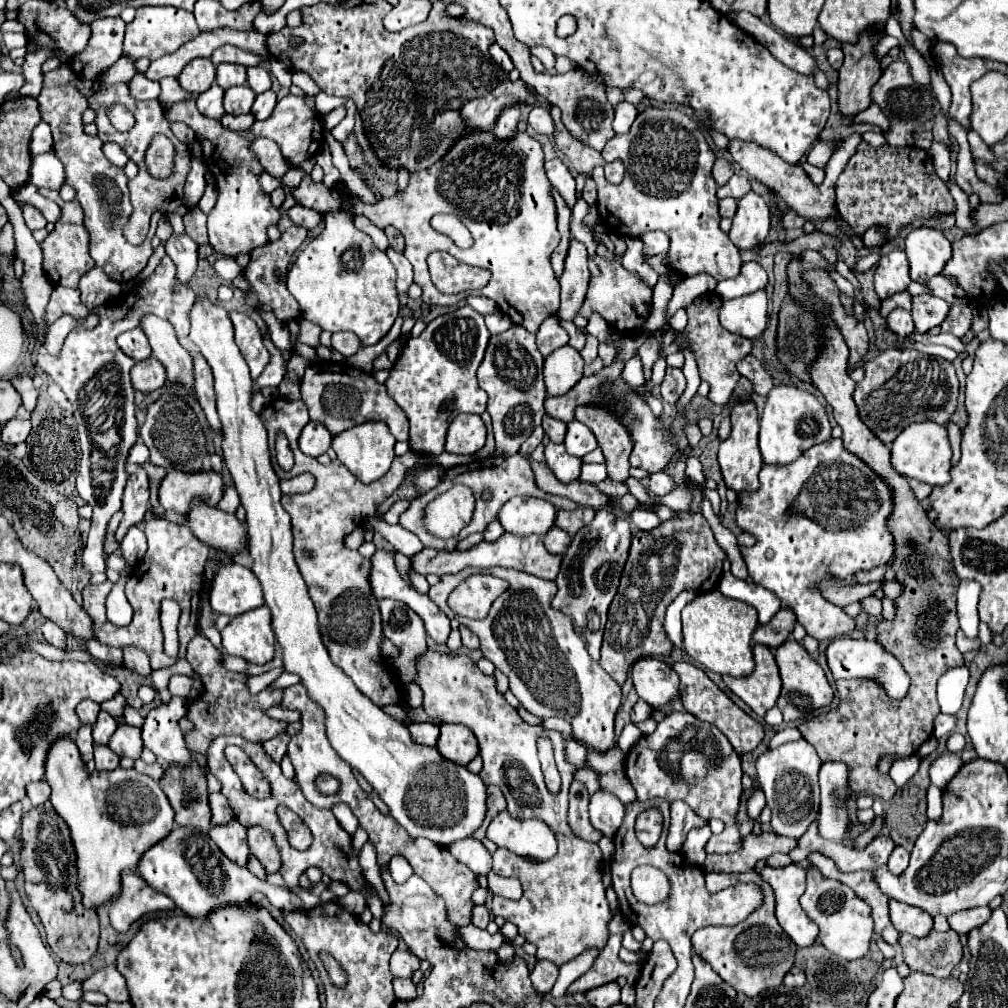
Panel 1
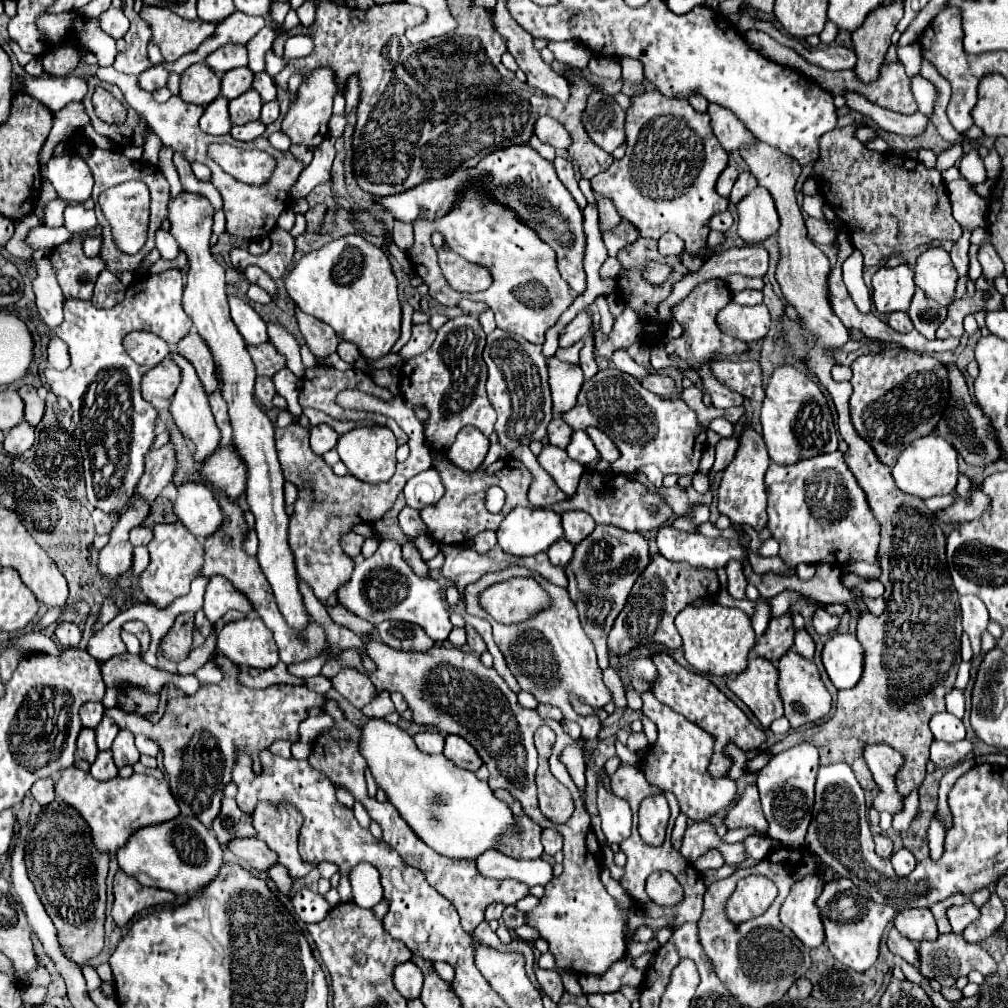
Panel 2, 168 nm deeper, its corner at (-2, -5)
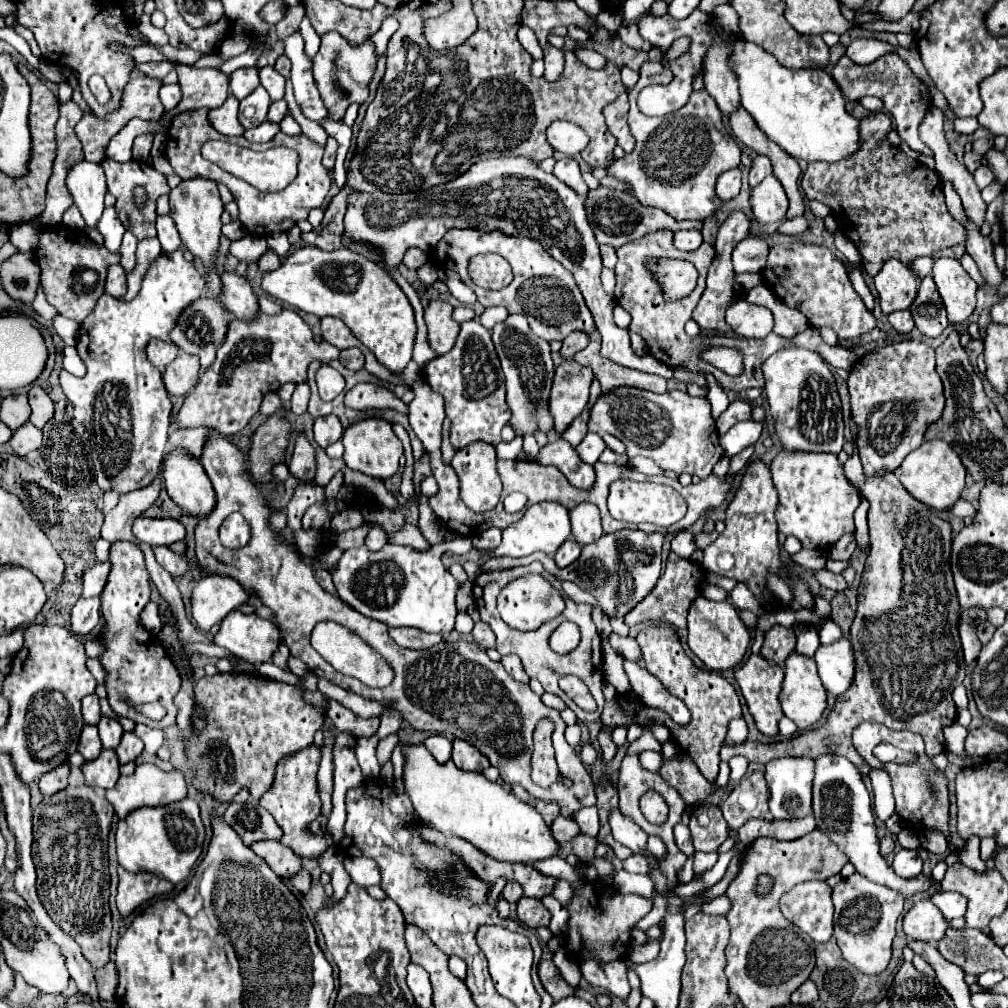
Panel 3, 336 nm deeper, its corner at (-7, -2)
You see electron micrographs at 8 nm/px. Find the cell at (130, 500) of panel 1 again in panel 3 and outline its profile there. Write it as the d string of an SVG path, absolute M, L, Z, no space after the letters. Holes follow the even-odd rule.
M118 541L118 543L112 543L110 547L110 563L112 563L112 571L102 591L102 615L106 619L106 625L102 627L98 635L100 643L104 645L104 653L100 653L98 659L106 671L106 691L108 691L110 707L118 715L128 717L134 723L166 729L176 721L178 709L174 705L174 697L180 691L182 681L180 681L180 673L176 665L170 661L158 637L152 635L140 623L140 611L150 601L150 577L144 565L144 553L134 543ZM122 695L132 701L132 707L120 701ZM144 703L160 703L168 711L166 717L160 721L148 719L136 709L138 705L144 705Z

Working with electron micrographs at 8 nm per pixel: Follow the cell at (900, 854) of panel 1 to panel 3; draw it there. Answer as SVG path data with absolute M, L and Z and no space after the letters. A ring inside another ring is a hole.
M900 849L894 855L892 861L892 869L898 877L902 879L912 879L916 875L922 873L922 859L918 855L918 851L908 851L908 849Z

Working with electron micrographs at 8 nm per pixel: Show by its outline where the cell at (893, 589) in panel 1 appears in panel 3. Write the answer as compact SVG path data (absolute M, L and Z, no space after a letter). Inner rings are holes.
M821 569L815 573L816 580L823 586L834 590L835 592L844 592L848 584L841 574L834 574L826 569Z

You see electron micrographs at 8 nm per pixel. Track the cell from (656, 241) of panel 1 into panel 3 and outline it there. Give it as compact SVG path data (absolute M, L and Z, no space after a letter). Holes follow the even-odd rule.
M698 229L690 231L676 231L674 233L674 245L682 251L694 251L702 245L702 233Z

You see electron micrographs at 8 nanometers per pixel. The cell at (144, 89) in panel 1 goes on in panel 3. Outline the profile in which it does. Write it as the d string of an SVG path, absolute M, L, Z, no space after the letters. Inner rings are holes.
M162 85L160 89L160 99L166 107L166 111L172 111L180 103L180 87L178 85Z

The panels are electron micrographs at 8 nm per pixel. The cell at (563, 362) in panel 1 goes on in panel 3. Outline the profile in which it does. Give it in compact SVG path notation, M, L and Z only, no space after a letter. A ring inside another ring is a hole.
M574 359L564 361L560 367L556 367L548 405L554 419L554 429L558 433L564 433L570 423L584 411L592 379L592 369L576 363Z

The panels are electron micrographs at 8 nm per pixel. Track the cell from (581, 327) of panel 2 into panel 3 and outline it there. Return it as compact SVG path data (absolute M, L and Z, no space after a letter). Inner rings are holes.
M574 331L572 335L568 335L568 337L562 341L562 349L560 349L562 357L564 357L564 359L572 359L574 353L582 351L582 349L588 345L588 341L590 341L590 337L588 337L586 333Z

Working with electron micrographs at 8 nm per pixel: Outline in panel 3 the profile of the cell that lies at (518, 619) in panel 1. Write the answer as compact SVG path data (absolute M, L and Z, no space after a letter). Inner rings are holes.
M532 563L532 565L528 565L528 567L514 567L500 571L500 573L502 574L496 581L492 581L492 583L488 583L488 585L482 585L482 587L478 587L478 585L474 587L474 595L476 595L476 605L478 605L478 611L480 611L480 617L482 617L484 623L490 625L490 629L492 629L492 631L496 633L496 637L498 637L498 645L496 645L498 653L500 653L500 655L518 655L520 661L522 661L522 665L524 665L524 669L526 669L526 673L528 673L532 679L538 679L538 681L542 683L542 687L544 687L548 693L558 695L558 697L566 703L566 707L570 707L570 709L572 709L572 699L558 687L558 679L560 679L562 675L576 675L576 677L580 677L580 679L588 685L592 697L596 699L598 709L596 709L594 713L586 713L586 711L574 711L574 713L576 713L578 721L598 721L598 719L600 719L600 713L602 713L602 707L604 707L604 695L602 695L602 681L604 681L604 675L602 675L602 671L600 671L600 663L602 663L602 637L600 637L600 633L596 631L596 625L592 623L592 617L590 617L592 607L590 607L590 605L578 605L578 603L570 601L568 597L564 597L564 599L566 599L566 609L562 611L562 615L558 615L556 619L552 619L552 621L544 623L542 627L538 627L538 629L536 629L536 637L542 639L542 641L534 641L534 631L528 631L528 633L516 631L516 629L508 627L508 625L500 619L500 615L496 613L497 596L504 586L521 577L522 573L540 573L544 579L548 577L550 583L562 593L560 581L558 581L554 575L550 575L540 563ZM562 621L574 621L574 623L580 627L580 631L582 631L582 641L580 641L580 645L578 645L572 653L568 653L568 655L558 655L558 653L554 653L554 651L550 649L550 645L548 645L548 637L552 635L552 631L554 631Z

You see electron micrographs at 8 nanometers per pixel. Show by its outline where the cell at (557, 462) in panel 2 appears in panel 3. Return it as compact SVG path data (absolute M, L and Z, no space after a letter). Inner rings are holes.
M562 437L558 441L554 441L554 443L544 445L540 449L536 461L540 465L554 465L554 467L558 467L566 475L568 483L572 487L576 487L576 489L584 489L584 491L592 489L592 485L596 481L594 467L584 463L578 457L576 449Z

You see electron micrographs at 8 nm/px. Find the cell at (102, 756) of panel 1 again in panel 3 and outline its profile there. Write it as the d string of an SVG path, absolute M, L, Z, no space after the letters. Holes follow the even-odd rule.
M102 749L100 757L94 761L86 761L82 765L82 773L84 773L84 781L90 787L102 787L102 789L110 789L116 785L120 773L118 773L118 757L116 751L112 749Z

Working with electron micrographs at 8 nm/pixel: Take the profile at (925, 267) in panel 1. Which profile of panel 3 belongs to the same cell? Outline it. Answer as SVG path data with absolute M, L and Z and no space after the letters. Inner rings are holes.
M936 259L934 283L942 295L952 325L964 323L976 307L976 281L964 271L958 259Z

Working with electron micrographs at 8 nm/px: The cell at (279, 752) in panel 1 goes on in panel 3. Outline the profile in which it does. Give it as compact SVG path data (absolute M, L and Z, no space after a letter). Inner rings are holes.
M308 745L306 749L298 751L296 755L284 757L278 763L276 779L272 787L260 797L260 805L272 813L276 823L282 827L284 837L280 839L284 845L292 847L292 851L300 857L316 859L320 853L326 851L326 843L320 837L306 835L306 825L320 815L320 799L316 793L316 773L320 767L320 747Z

